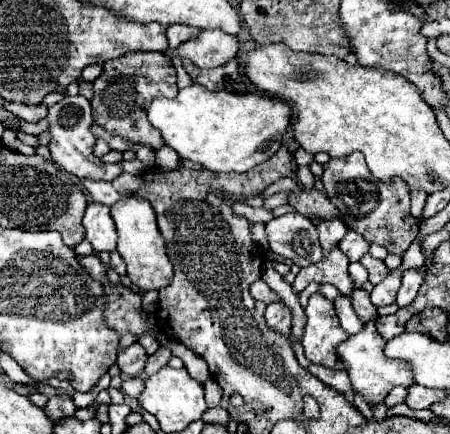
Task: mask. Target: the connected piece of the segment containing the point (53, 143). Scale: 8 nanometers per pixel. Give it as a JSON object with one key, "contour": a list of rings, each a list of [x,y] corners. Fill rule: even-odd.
{"contour":[[[64,96],[60,102],[56,102],[54,106],[48,108],[48,132],[50,132],[50,154],[52,160],[66,172],[78,176],[78,178],[92,178],[92,180],[108,180],[112,182],[114,178],[118,178],[124,170],[120,163],[102,164],[92,148],[96,144],[96,136],[92,134],[92,112],[90,112],[90,102],[84,96]]]}

